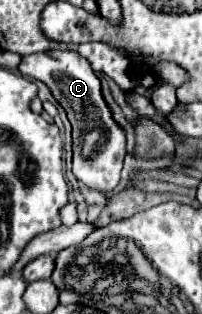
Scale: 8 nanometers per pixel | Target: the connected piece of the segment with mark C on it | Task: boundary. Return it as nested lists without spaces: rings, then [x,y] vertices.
[[[60,52],[52,54],[32,54],[24,56],[18,70],[30,78],[42,80],[60,106],[66,110],[68,120],[72,124],[72,150],[74,150],[74,166],[72,174],[78,182],[86,184],[96,192],[112,192],[118,186],[122,162],[126,156],[126,132],[112,118],[112,112],[102,96],[102,84],[96,72],[90,68],[88,60],[76,52]]]

